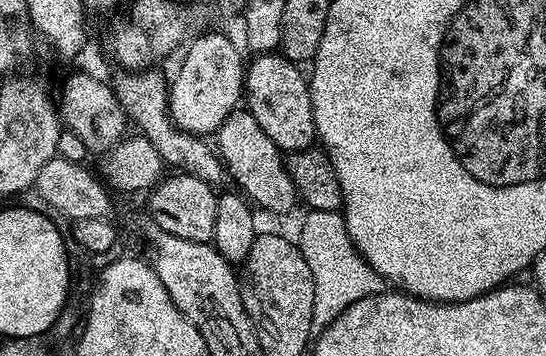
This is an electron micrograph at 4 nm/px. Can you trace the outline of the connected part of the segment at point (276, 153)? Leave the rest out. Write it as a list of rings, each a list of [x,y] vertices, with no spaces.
[[[233,110],[222,119],[220,128],[215,133],[215,148],[219,159],[225,165],[236,187],[258,209],[265,212],[289,212],[299,200],[297,187],[291,182],[291,176],[285,169],[285,158],[275,142],[263,132],[263,127],[248,110]]]

